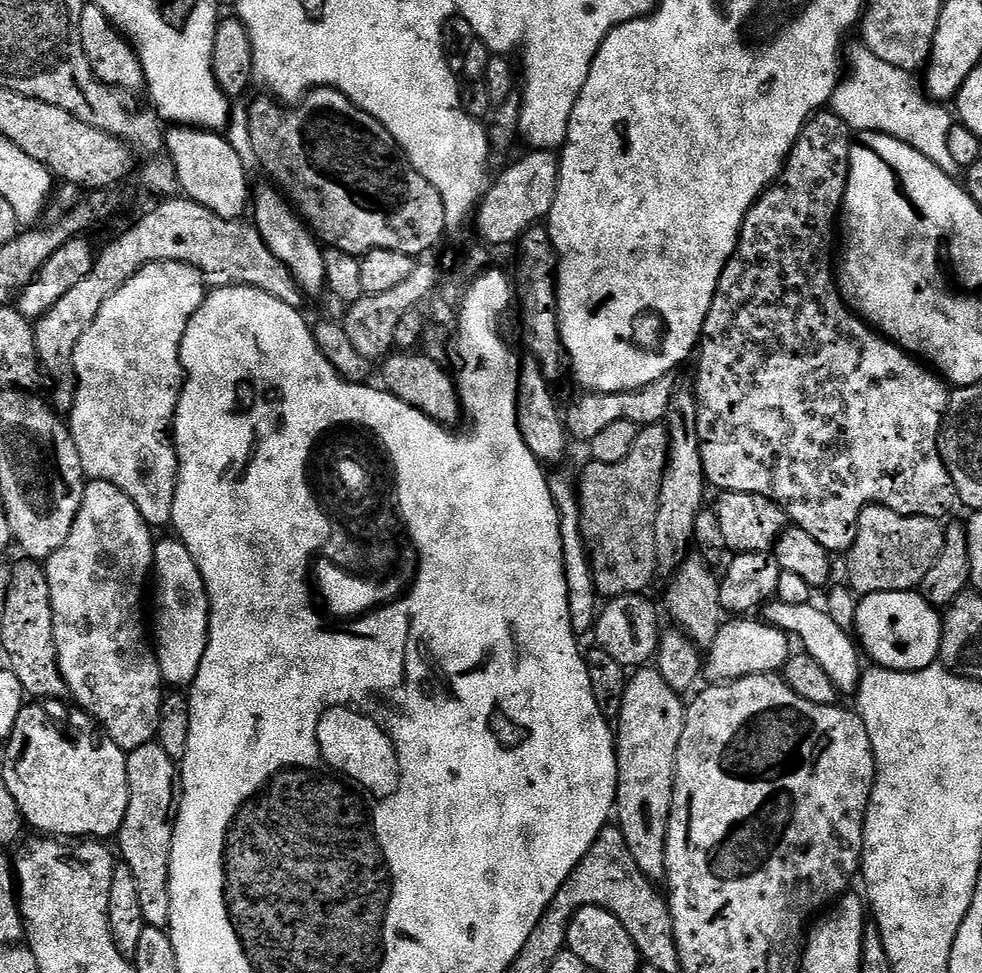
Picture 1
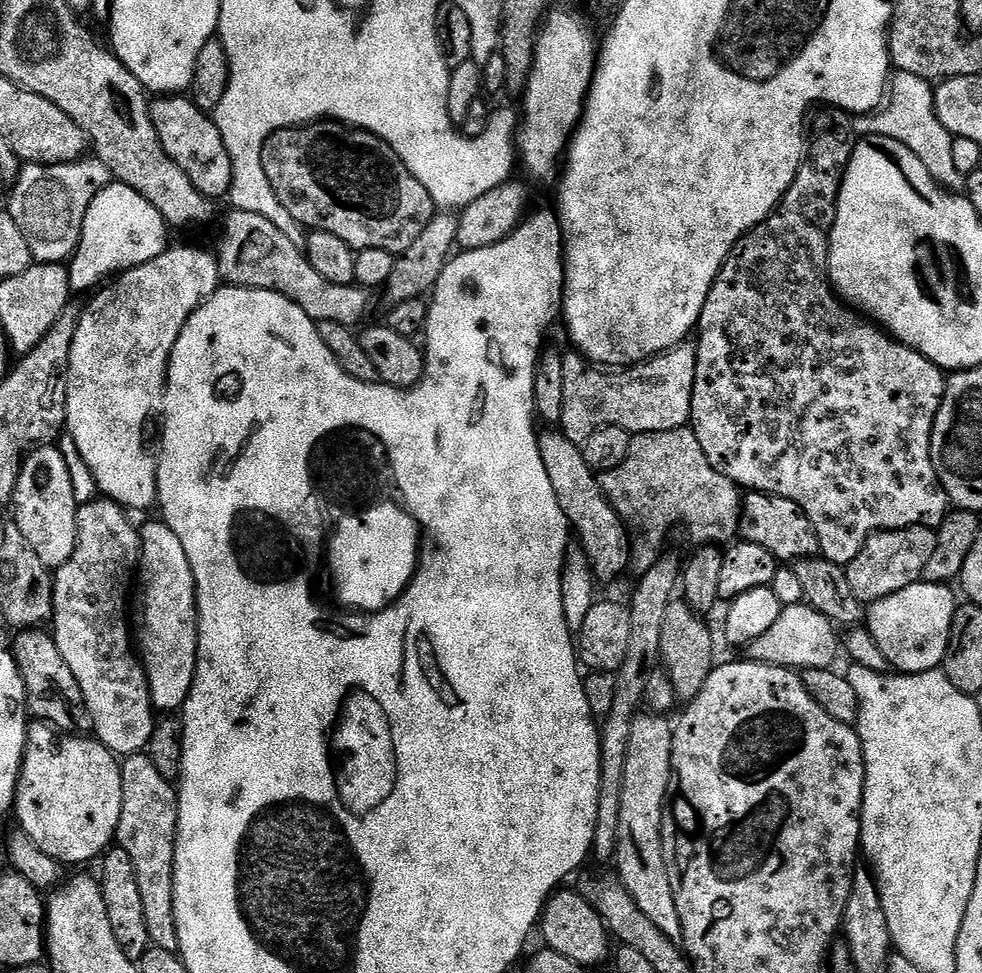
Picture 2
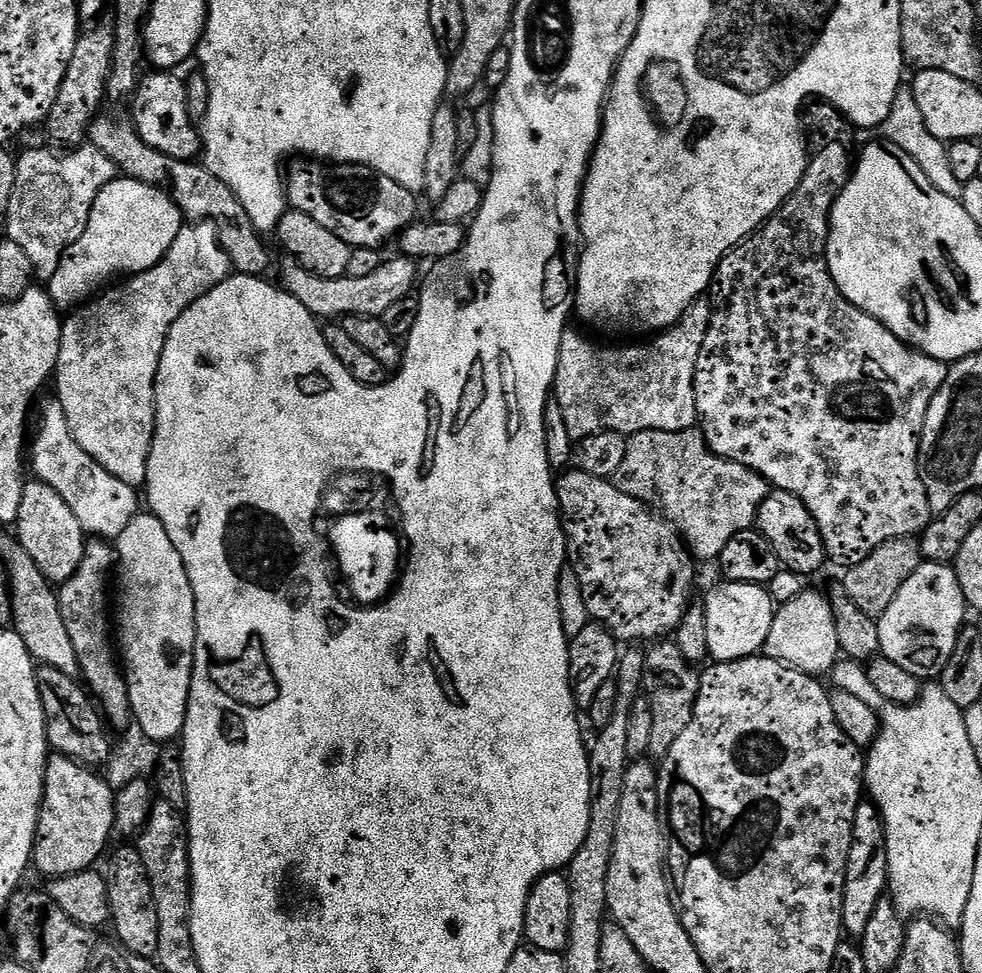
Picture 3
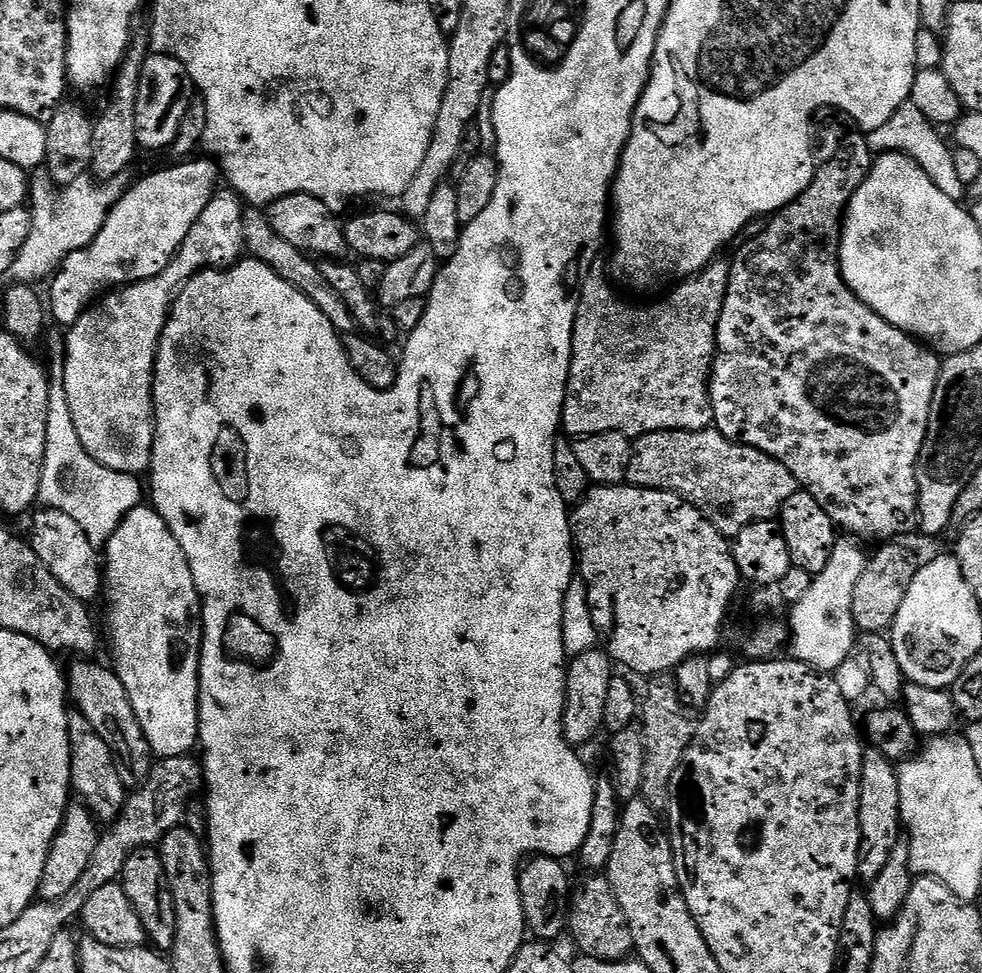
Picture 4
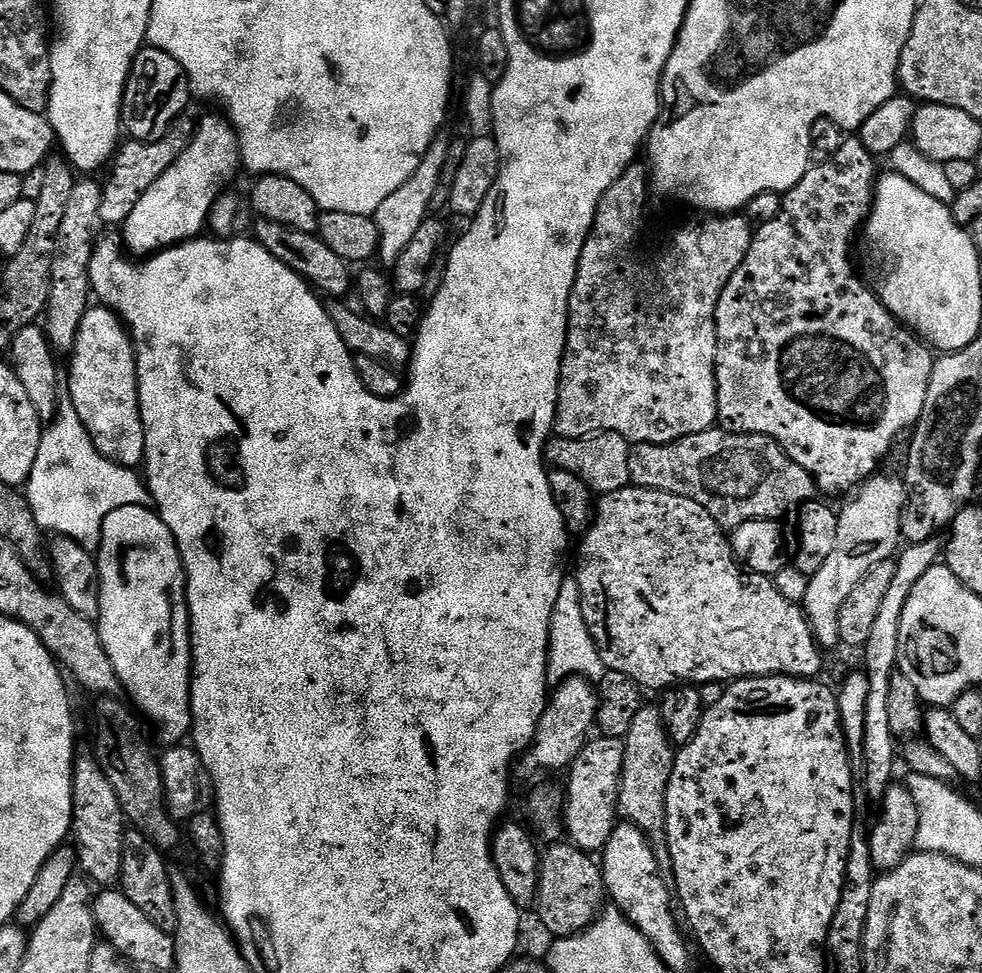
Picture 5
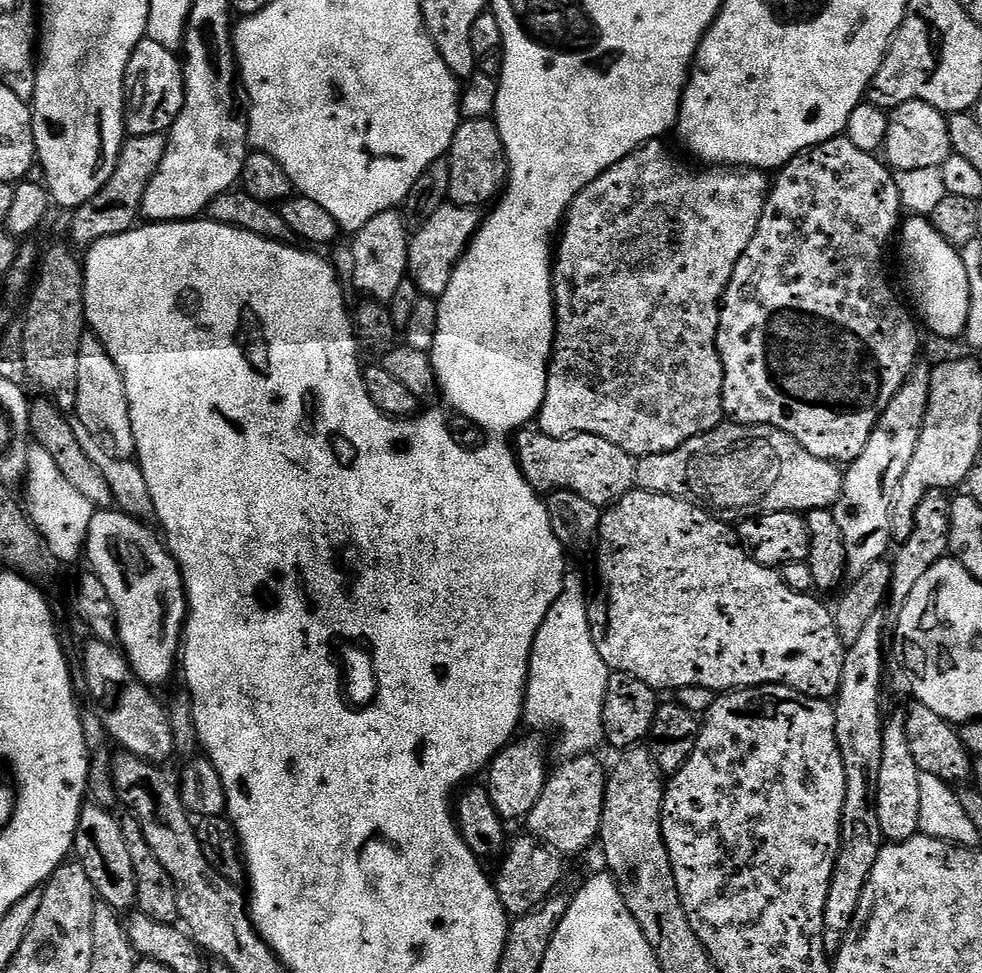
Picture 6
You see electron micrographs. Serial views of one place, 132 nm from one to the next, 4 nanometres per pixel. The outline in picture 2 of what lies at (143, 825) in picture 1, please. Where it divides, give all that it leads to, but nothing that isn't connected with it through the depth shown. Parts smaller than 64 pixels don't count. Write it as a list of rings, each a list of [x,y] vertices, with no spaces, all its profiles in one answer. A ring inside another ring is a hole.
[[[147,754],[123,757],[120,765],[122,774],[122,818],[118,818],[115,843],[126,854],[134,866],[138,880],[138,894],[142,896],[142,911],[146,916],[146,930],[151,947],[167,952],[179,953],[178,930],[174,922],[174,862],[176,861],[176,827],[180,817],[180,801],[173,781],[158,774],[158,766],[150,762]]]

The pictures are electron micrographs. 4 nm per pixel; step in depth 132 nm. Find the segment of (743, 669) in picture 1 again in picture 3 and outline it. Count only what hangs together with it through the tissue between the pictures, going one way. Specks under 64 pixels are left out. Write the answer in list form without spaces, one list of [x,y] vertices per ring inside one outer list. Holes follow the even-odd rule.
[[[801,591],[800,595],[790,601],[781,603],[775,609],[769,636],[763,644],[763,655],[779,664],[789,664],[800,672],[817,678],[831,673],[841,659],[842,653],[839,646],[840,624],[837,613],[829,599],[822,593]]]

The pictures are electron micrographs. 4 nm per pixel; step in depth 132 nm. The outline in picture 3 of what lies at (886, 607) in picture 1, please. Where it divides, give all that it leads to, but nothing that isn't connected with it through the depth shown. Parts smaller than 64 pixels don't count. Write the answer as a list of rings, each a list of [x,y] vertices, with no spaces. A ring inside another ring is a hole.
[[[921,563],[920,568],[914,570],[914,574],[910,574],[910,578],[906,578],[906,582],[898,590],[894,602],[890,602],[888,609],[878,618],[879,651],[891,650],[893,661],[916,677],[923,677],[923,672],[929,672],[932,678],[939,677],[954,654],[954,646],[956,639],[960,636],[960,629],[965,627],[964,612],[966,613],[966,601],[962,594],[962,586],[956,577],[955,567],[949,566],[947,563]]]

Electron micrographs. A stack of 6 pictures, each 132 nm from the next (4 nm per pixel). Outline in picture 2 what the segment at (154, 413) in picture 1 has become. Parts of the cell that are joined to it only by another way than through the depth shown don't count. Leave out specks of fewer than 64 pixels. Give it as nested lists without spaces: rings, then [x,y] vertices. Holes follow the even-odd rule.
[[[169,246],[165,248],[162,254],[158,254],[158,258],[154,258],[150,262],[146,262],[137,268],[130,269],[129,272],[123,273],[115,282],[101,287],[99,291],[91,297],[93,300],[89,304],[88,309],[85,307],[83,311],[81,311],[80,319],[76,321],[74,338],[70,346],[68,375],[66,377],[66,387],[68,389],[68,397],[66,398],[66,414],[68,415],[66,432],[67,435],[72,436],[74,445],[77,446],[78,452],[85,460],[86,466],[89,467],[90,474],[93,475],[97,489],[99,489],[107,499],[113,500],[115,504],[119,504],[120,507],[125,510],[131,510],[131,508],[133,508],[136,512],[144,512],[151,504],[153,507],[153,505],[157,503],[156,456],[152,454],[148,456],[148,448],[144,445],[144,436],[141,433],[142,428],[140,425],[155,411],[156,413],[159,411],[164,397],[164,386],[168,382],[168,360],[172,357],[174,342],[178,342],[178,334],[182,330],[182,326],[188,321],[190,314],[194,314],[196,309],[199,308],[205,300],[210,299],[210,297],[216,293],[216,289],[221,287],[221,284],[222,281],[219,276],[217,257],[213,255],[212,252],[210,254],[204,248],[175,248],[175,246]]]

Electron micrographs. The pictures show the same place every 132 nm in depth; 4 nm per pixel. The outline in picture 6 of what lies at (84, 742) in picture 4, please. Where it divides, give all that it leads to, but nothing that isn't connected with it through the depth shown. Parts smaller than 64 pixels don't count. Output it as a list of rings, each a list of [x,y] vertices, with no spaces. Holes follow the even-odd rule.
[[[95,802],[85,803],[80,811],[80,825],[76,827],[76,843],[74,852],[79,863],[83,864],[86,874],[90,874],[92,885],[96,888],[97,897],[103,903],[109,904],[111,908],[125,910],[136,908],[136,899],[138,898],[138,882],[134,874],[134,858],[130,856],[130,846],[126,844],[126,838],[122,832],[120,820],[112,817],[113,813],[107,808],[102,808]]]

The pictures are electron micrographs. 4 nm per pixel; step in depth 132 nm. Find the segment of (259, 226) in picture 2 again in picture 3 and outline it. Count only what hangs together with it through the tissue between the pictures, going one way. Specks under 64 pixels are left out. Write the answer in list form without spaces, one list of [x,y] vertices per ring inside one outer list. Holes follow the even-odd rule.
[[[397,256],[390,260],[385,259],[381,261],[377,270],[369,277],[363,278],[350,278],[347,275],[340,279],[322,279],[310,273],[299,265],[296,260],[292,258],[286,259],[287,261],[282,266],[282,281],[281,287],[294,296],[298,302],[310,310],[312,316],[320,320],[340,320],[345,316],[361,316],[361,318],[382,318],[393,304],[405,299],[411,295],[411,288],[416,280],[417,263],[411,257]]]

